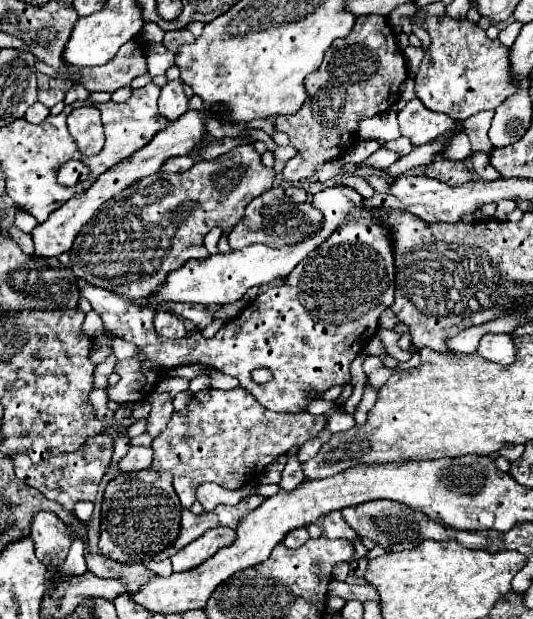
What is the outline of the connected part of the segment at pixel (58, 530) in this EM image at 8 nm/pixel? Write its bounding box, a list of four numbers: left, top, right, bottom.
[30,511,72,565]

